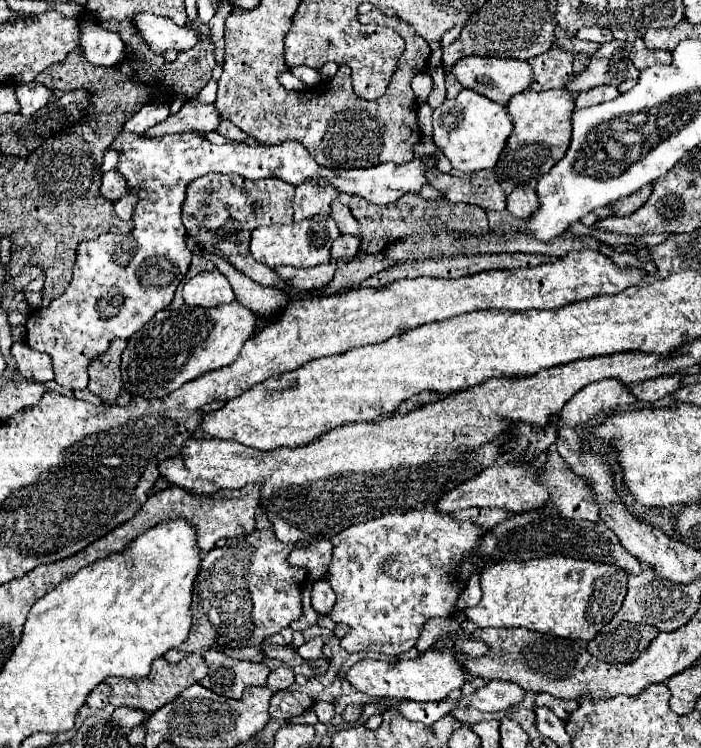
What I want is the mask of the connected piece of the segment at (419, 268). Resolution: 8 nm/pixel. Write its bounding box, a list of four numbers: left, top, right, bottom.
[352,253,556,289]

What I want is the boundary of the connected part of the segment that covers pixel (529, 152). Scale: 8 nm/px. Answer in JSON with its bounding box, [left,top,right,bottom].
[494,89,574,185]

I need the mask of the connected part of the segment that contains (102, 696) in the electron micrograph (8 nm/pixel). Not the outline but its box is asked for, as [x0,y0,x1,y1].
[86,683,110,709]

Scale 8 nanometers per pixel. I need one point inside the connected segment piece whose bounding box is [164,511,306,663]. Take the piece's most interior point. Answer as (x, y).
(246, 591)

